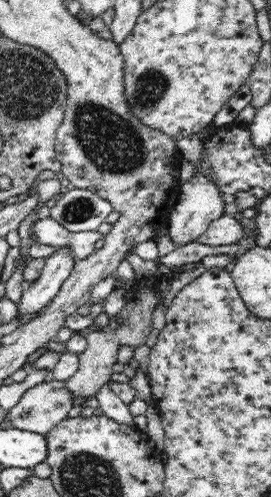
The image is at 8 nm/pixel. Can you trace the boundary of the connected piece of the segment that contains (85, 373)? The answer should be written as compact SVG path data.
M156 276L139 279L136 284L126 291L125 305L117 315L111 315L109 323L103 327L103 331L91 331L87 334L86 349L78 354L79 367L78 370L66 380L66 386L72 393L72 407L81 407L81 397L93 397L97 395L97 389L108 384L113 374L113 367L117 362L117 350L120 345L130 345L136 348L138 345L147 343L147 337L154 331L151 315L153 308L159 301L159 282Z

